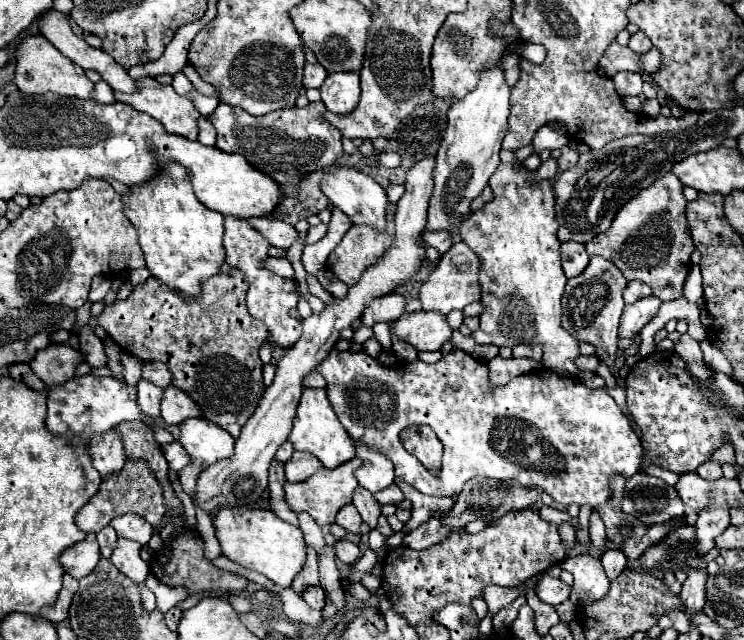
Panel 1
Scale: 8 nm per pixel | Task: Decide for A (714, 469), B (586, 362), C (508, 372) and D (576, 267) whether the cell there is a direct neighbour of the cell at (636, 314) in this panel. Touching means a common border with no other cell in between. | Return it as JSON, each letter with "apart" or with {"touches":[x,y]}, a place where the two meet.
{"A":"apart","B":"apart","C":"apart","D":"apart"}

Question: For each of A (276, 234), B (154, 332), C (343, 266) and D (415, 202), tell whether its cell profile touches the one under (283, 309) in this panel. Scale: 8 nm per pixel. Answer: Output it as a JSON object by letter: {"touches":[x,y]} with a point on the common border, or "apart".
{"A":{"touches":[259,232]},"B":{"touches":[246,304]},"C":"apart","D":{"touches":[298,338]}}

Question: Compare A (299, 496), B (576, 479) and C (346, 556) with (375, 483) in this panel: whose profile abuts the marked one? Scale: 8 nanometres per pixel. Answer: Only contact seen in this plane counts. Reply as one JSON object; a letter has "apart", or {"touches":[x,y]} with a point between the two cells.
{"A":{"touches":[357,469]},"B":{"touches":[380,453]},"C":"apart"}

